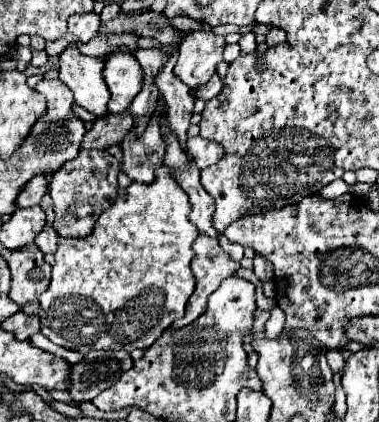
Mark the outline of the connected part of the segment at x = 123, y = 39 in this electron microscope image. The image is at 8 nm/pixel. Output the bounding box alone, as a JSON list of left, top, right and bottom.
[80,33,137,57]

